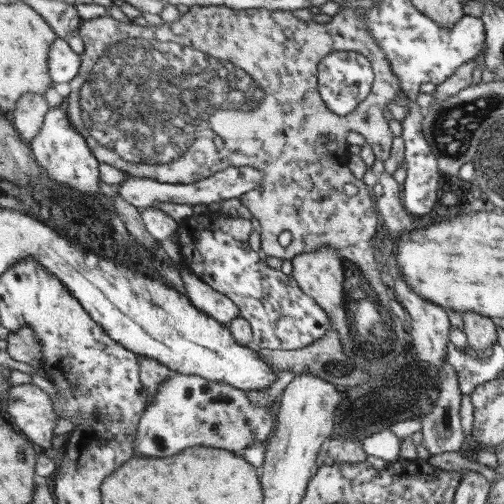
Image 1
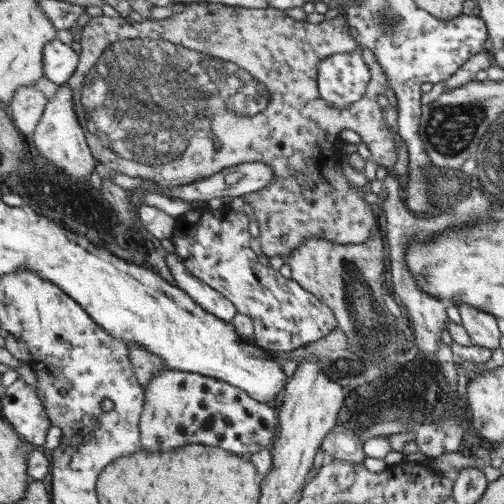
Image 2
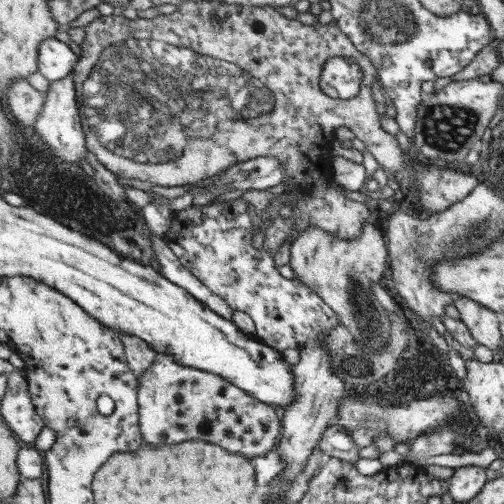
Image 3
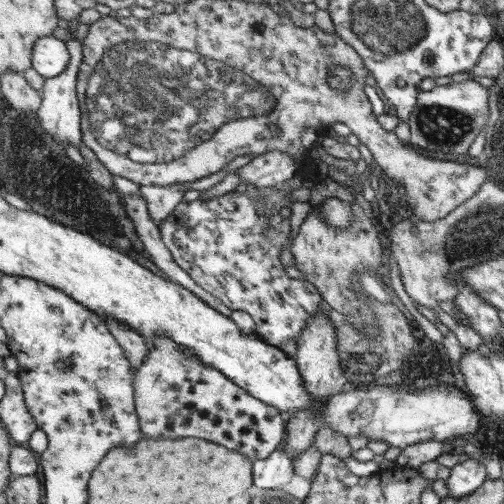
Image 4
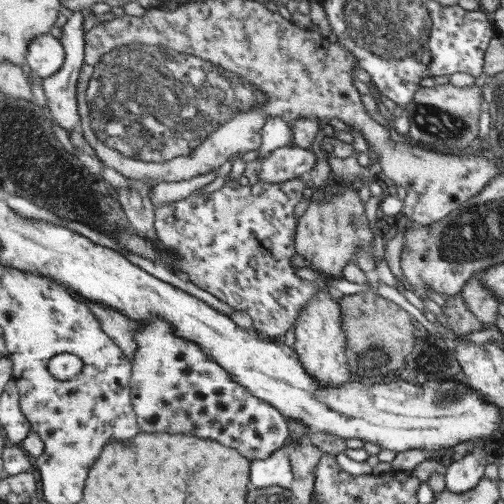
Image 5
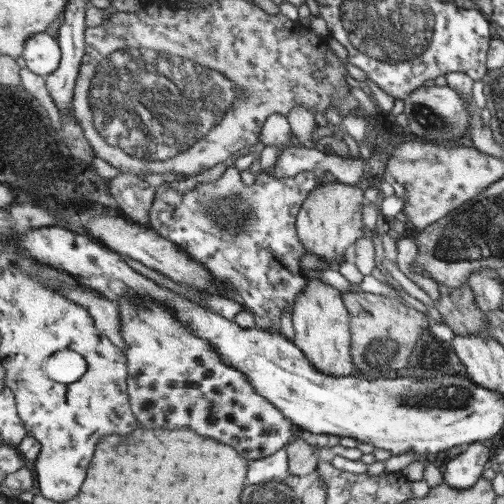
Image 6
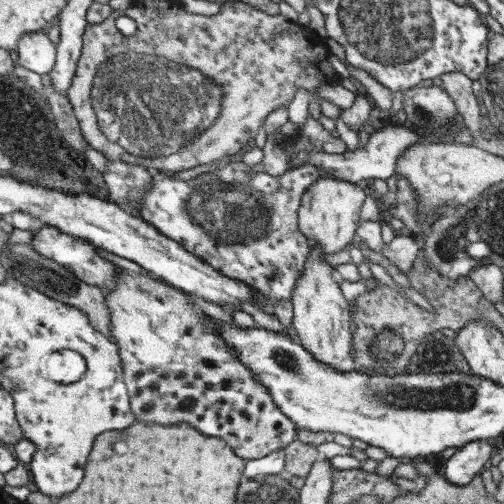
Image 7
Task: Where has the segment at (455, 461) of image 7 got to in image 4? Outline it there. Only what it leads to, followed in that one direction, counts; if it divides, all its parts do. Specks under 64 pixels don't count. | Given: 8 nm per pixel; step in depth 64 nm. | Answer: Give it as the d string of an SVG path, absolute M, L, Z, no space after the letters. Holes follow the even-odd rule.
M469 458L461 464L455 464L449 472L449 478L445 480L449 496L453 498L465 498L471 496L473 492L477 492L481 488L485 478L485 470L483 470L483 460L479 458Z

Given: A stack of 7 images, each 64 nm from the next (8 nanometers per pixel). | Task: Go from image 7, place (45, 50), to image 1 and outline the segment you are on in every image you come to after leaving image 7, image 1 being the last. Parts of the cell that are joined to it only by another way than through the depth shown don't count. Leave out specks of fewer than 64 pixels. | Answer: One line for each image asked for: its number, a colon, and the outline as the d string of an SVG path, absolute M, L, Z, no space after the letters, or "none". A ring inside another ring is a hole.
1: M57 38L49 56L49 70L51 70L53 82L55 84L71 82L79 74L81 66L83 66L83 56L75 54L69 42L65 42L63 38Z
2: M61 40L45 46L45 78L53 84L67 84L67 80L77 72L77 64L81 64L81 54L75 46L67 46Z
3: M49 38L41 46L41 74L49 82L61 82L69 78L75 72L75 66L79 62L79 50L73 44L65 44L57 38Z
4: M55 36L41 38L35 46L33 54L33 68L45 78L57 78L67 72L67 66L71 62L71 52L65 40L59 40Z
5: M45 34L37 40L31 42L29 50L29 68L33 70L35 76L47 80L53 74L59 74L63 64L67 60L67 52L61 40L57 40L51 34Z
6: M37 34L37 36L29 38L25 44L23 60L25 60L27 68L43 78L47 78L55 70L59 70L61 58L63 58L61 42L57 42L49 34Z

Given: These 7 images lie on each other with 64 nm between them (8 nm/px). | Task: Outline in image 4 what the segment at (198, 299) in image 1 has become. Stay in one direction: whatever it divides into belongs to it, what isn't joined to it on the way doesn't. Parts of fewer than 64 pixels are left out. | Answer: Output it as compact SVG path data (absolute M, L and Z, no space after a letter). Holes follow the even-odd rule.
M141 192L141 196L125 196L125 202L127 202L127 212L137 226L137 234L139 234L141 242L145 244L145 250L151 254L151 260L155 262L155 266L161 272L165 272L171 282L189 288L199 298L203 298L207 304L211 304L213 308L217 308L219 312L223 312L225 316L231 318L233 310L221 298L213 296L201 284L197 284L197 280L185 268L181 268L177 264L173 252L165 246L165 242L161 238L161 228L159 228L159 224L155 222L155 218L149 210L149 200L145 198L145 194Z

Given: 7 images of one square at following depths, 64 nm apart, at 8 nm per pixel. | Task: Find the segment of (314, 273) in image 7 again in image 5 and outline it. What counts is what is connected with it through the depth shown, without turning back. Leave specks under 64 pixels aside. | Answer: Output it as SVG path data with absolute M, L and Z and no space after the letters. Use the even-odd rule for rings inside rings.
M321 290L319 294L313 296L309 306L305 306L305 310L297 322L295 350L299 352L299 358L311 376L315 376L315 380L321 386L333 388L333 386L341 386L345 382L355 380L355 374L351 372L351 360L349 360L347 348L349 348L349 338L343 332L341 304L339 304L339 300L335 300L331 290Z

